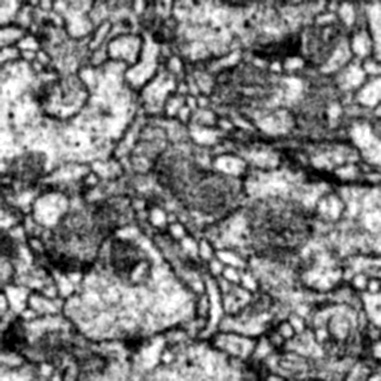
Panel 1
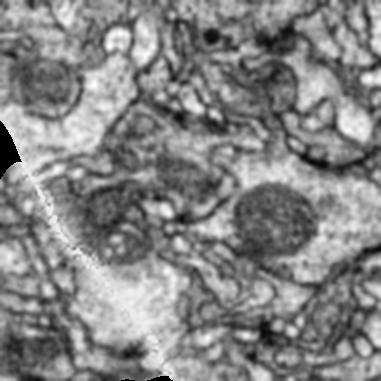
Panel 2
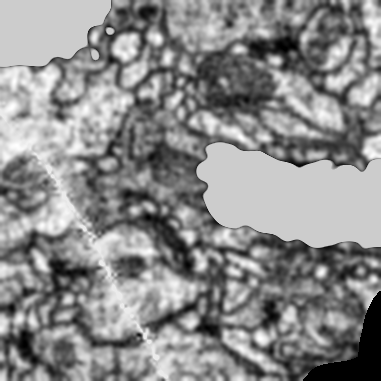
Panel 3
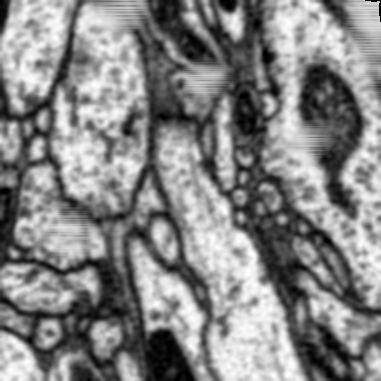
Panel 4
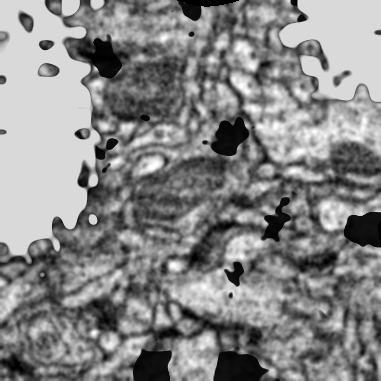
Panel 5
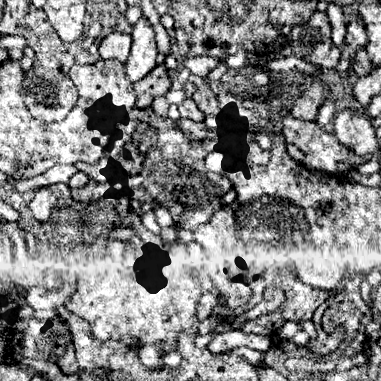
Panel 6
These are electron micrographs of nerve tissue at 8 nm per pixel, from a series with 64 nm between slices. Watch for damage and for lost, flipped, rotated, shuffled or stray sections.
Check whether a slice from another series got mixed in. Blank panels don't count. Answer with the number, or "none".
4

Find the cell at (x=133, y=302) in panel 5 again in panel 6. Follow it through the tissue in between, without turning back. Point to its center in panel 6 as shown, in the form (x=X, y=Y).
(x=236, y=292)

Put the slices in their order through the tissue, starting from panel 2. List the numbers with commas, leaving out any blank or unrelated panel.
2, 6, 1, 3, 5

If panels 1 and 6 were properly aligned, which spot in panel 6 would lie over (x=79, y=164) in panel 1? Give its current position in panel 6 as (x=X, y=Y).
(x=73, y=164)

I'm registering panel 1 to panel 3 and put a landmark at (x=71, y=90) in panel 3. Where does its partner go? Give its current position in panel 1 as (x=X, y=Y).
(x=75, y=96)

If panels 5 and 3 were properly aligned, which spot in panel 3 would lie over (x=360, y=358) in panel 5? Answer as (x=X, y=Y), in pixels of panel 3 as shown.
(x=24, y=364)

